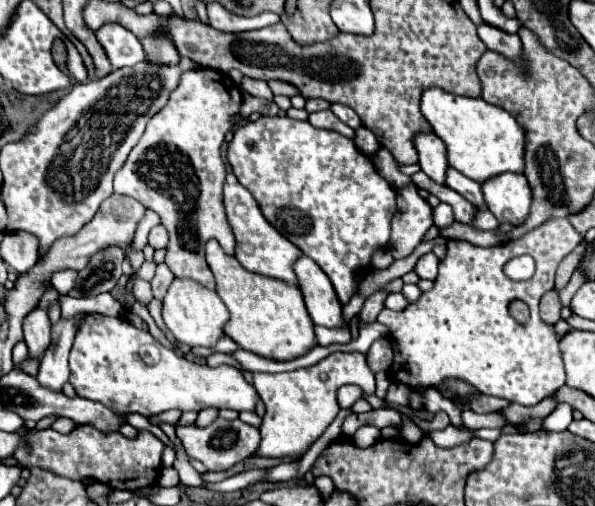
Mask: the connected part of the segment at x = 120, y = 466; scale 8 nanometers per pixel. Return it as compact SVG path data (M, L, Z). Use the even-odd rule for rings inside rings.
M76 426L70 434L58 434L56 430L40 430L30 432L26 436L30 442L30 454L22 444L16 450L16 460L22 466L38 466L44 470L52 470L54 474L70 480L94 478L102 484L108 484L114 490L140 490L144 486L152 486L160 474L160 454L164 444L148 430L138 430L136 438L126 438L118 430L94 430L94 426Z

